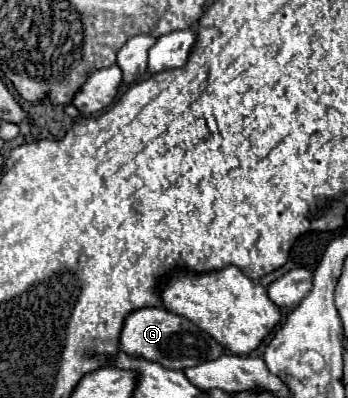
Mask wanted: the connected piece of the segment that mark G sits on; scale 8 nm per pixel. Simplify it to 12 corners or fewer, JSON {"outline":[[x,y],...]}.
{"outline":[[162,307],[124,319],[120,349],[186,369],[214,361],[222,345]]}

